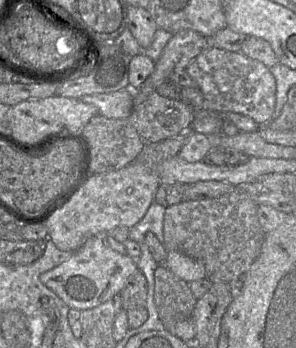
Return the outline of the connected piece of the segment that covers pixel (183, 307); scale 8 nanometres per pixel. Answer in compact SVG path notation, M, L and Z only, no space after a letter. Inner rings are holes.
M159 265L155 270L154 281L154 302L164 330L171 331L177 323L192 319L197 299L188 283L164 265Z

